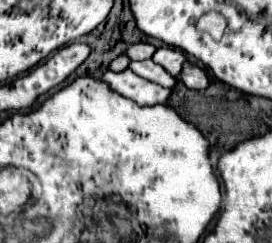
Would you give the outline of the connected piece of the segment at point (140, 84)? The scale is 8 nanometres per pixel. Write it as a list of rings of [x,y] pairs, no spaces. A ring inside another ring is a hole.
[[[122,70],[122,72],[104,72],[102,76],[104,82],[110,84],[110,88],[130,100],[134,100],[138,106],[156,106],[168,102],[172,90],[156,86],[154,82],[148,82],[146,78],[140,78],[132,70]]]

